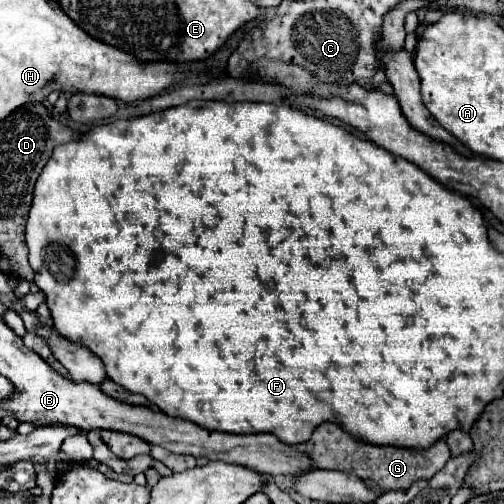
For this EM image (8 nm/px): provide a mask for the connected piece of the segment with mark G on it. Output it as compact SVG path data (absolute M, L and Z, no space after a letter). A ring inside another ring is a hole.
M324 422L320 424L312 438L302 446L296 446L300 452L308 454L316 468L324 470L340 470L350 476L358 476L366 482L368 488L376 488L378 494L392 492L392 490L408 490L418 480L430 480L450 458L450 450L446 440L438 440L428 450L410 450L410 448L394 448L394 446L372 446L354 440L348 432L344 432L338 424Z

